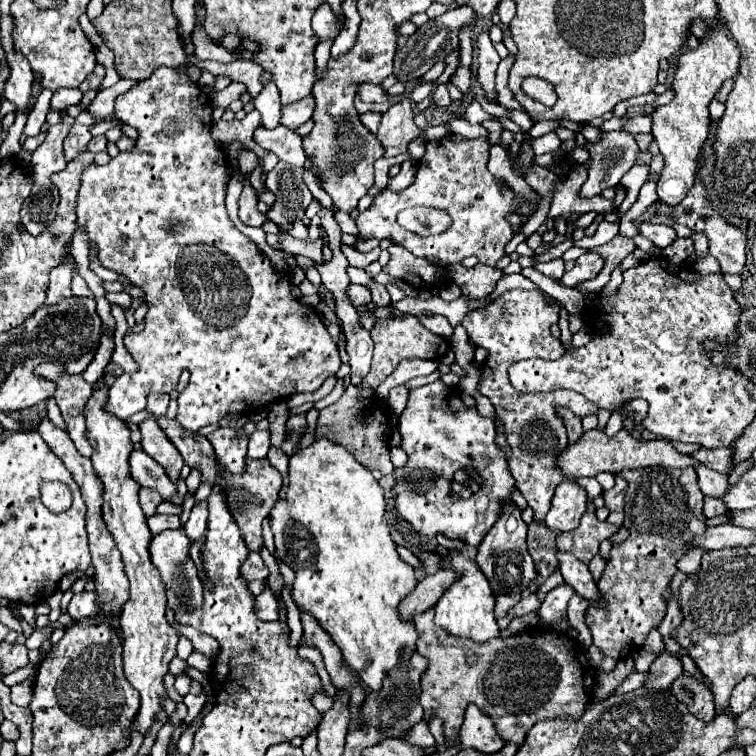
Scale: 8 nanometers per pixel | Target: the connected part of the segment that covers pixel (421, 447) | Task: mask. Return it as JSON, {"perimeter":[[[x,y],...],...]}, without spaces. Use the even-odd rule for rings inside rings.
{"perimeter":[[[438,379],[410,391],[406,409],[398,419],[398,431],[402,435],[402,449],[408,453],[408,463],[402,469],[394,469],[398,477],[394,485],[398,513],[420,535],[436,537],[442,533],[478,547],[496,523],[496,517],[500,517],[500,501],[508,501],[516,485],[506,467],[506,457],[494,441],[494,419],[484,419],[476,409],[464,407],[458,391]],[[464,465],[472,465],[484,477],[484,485],[470,499],[456,501],[448,497],[450,481]]]}

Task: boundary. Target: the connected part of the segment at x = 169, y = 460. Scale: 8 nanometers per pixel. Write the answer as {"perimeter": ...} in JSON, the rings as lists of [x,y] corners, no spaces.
{"perimeter":[[[152,417],[138,423],[138,431],[142,435],[140,445],[142,445],[144,453],[148,453],[156,463],[160,463],[164,467],[166,475],[170,477],[170,481],[176,483],[180,477],[180,471],[184,467],[184,461],[182,461],[178,449],[170,443],[166,433],[156,425],[156,421]]]}

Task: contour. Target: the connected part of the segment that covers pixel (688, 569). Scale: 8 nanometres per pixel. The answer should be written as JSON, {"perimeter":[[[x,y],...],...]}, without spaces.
{"perimeter":[[[694,549],[692,553],[688,553],[686,557],[682,557],[678,561],[678,571],[680,573],[694,573],[696,569],[700,569],[700,559],[702,559],[704,551],[702,549]]]}

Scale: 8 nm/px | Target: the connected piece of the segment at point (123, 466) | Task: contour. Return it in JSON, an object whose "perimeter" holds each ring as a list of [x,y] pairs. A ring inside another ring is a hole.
{"perimeter":[[[102,379],[98,381],[98,389],[92,393],[88,405],[86,405],[86,429],[88,429],[88,441],[94,447],[92,465],[98,473],[98,477],[104,483],[104,521],[108,525],[108,531],[112,533],[116,547],[122,553],[124,573],[130,581],[130,597],[122,607],[122,633],[124,633],[124,673],[128,683],[140,693],[140,713],[136,715],[136,721],[132,725],[132,731],[138,729],[146,733],[152,723],[156,721],[156,713],[162,709],[160,701],[166,697],[162,679],[168,673],[168,663],[172,657],[176,657],[176,643],[178,633],[168,625],[166,621],[166,587],[160,579],[160,573],[150,561],[150,539],[152,533],[148,529],[146,517],[138,503],[138,489],[140,485],[130,475],[128,457],[132,451],[130,441],[130,429],[124,425],[122,419],[116,419],[108,411],[104,411],[106,393],[108,387],[102,385]]]}

